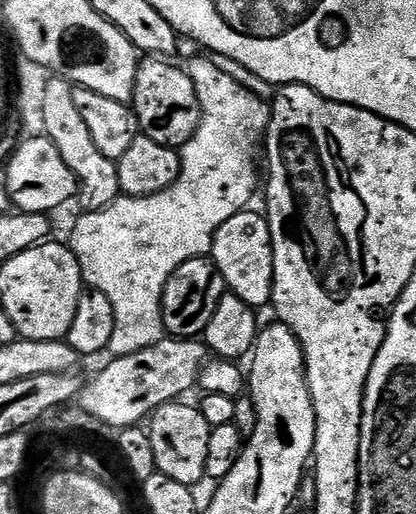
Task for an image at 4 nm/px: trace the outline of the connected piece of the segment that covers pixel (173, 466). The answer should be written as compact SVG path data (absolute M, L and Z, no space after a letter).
M177 399L157 409L150 421L148 438L154 447L157 470L170 475L170 479L178 479L178 483L196 487L206 477L206 451L210 448L213 428L210 423L206 423L195 404L183 405L184 403Z

